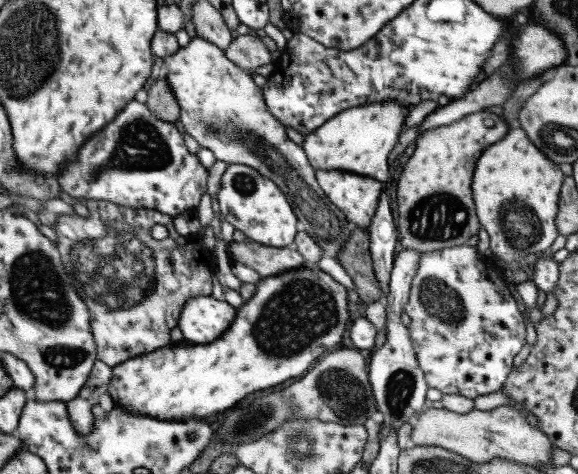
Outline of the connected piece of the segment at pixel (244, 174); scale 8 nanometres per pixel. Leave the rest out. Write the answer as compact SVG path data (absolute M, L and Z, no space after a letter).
M226 165L219 180L216 199L219 203L220 221L225 221L235 230L240 230L250 241L276 248L285 248L293 244L297 220L286 196L275 183L263 178L250 166Z

